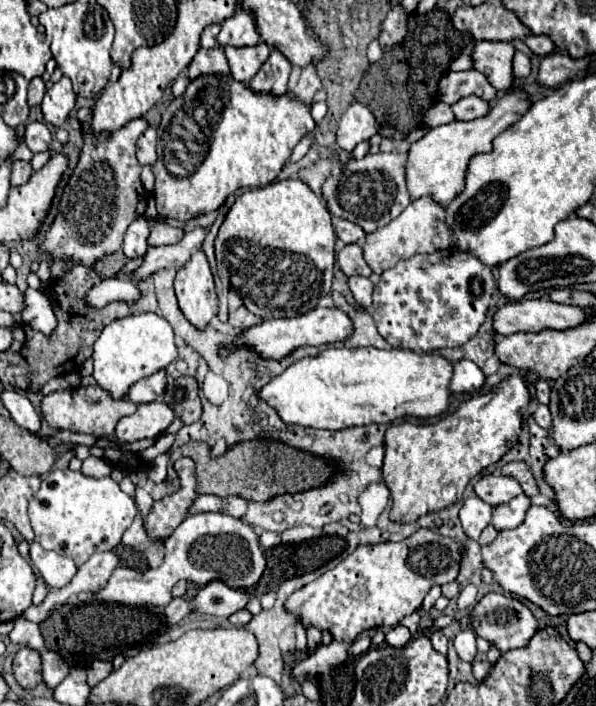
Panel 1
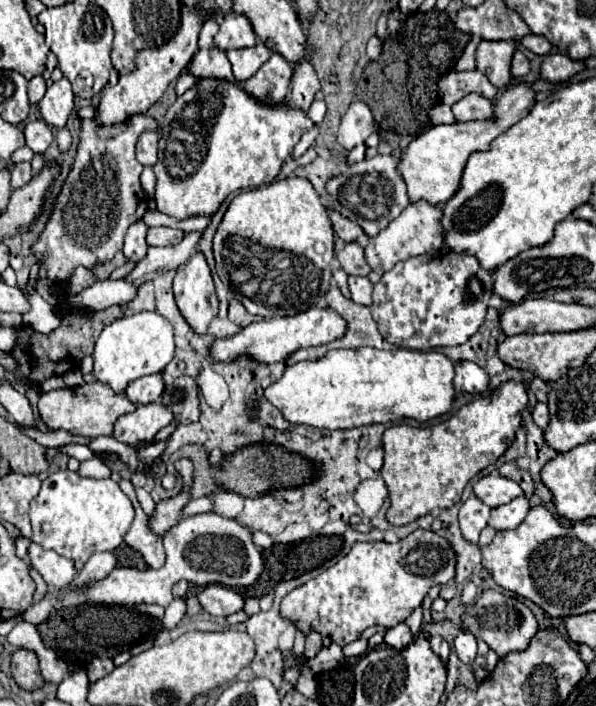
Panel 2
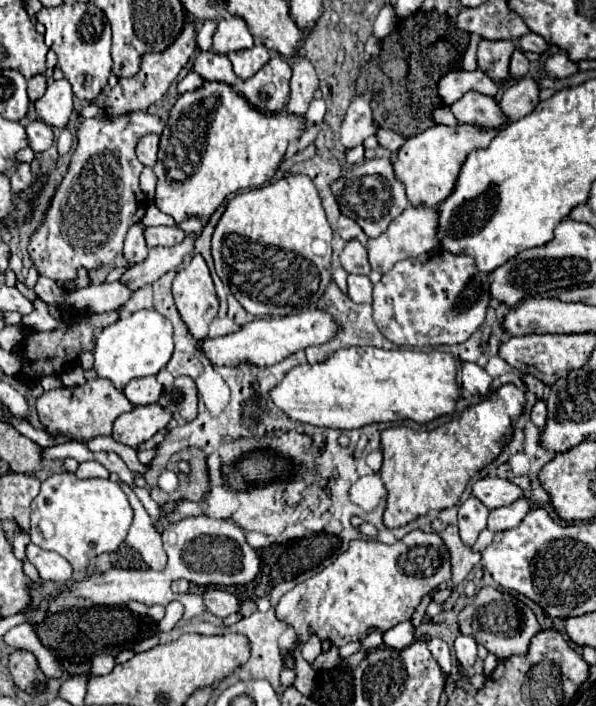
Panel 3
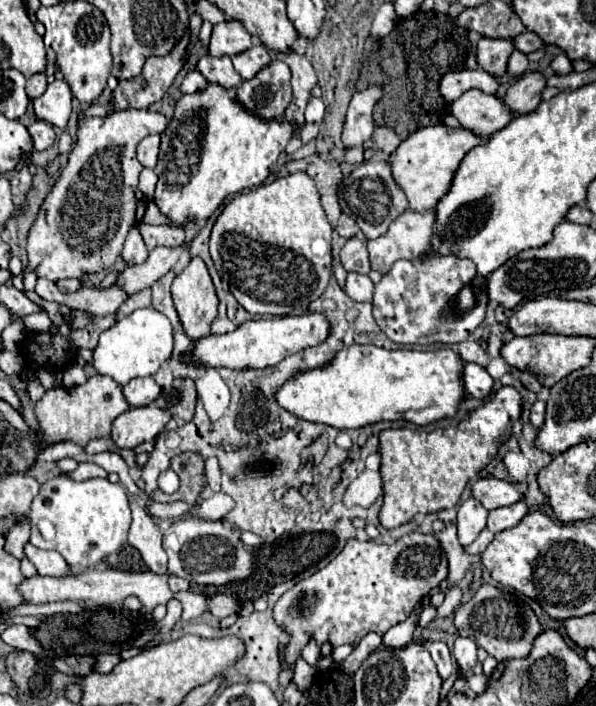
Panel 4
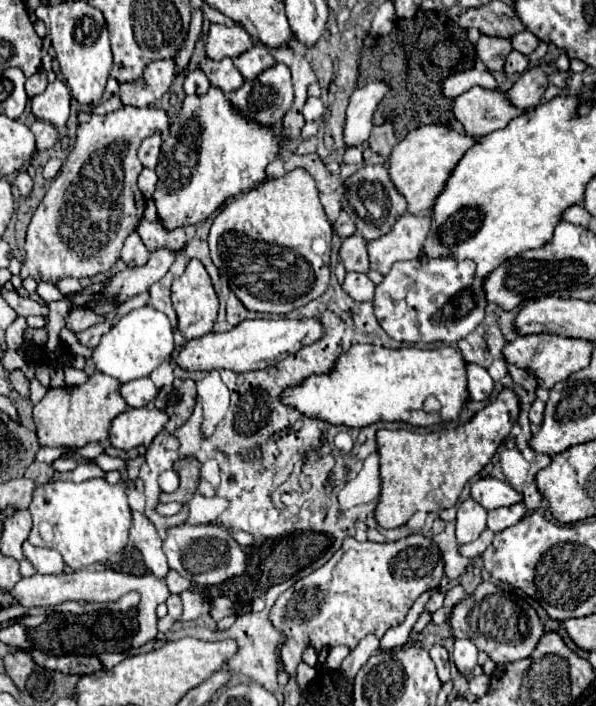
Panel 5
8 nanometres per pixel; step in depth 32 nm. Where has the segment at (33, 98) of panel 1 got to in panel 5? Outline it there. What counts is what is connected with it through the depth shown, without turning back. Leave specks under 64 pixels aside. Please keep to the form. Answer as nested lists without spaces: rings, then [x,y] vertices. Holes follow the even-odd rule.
[[[36,72],[26,80],[26,94],[32,98],[36,94],[42,94],[46,90],[46,74],[44,72]]]

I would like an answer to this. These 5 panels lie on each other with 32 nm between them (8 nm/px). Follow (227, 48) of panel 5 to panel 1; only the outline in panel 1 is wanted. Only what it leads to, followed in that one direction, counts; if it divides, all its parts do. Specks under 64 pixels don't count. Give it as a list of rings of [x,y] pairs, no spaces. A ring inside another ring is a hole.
[[[236,12],[236,16],[230,16],[224,20],[218,36],[216,36],[220,46],[256,46],[260,42],[260,34],[256,30],[254,18],[248,12]]]

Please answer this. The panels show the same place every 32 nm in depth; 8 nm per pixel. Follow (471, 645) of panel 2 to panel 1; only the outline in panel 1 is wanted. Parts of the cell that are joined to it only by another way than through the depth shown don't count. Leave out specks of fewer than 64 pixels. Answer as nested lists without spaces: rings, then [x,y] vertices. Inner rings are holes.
[[[464,628],[456,638],[454,638],[454,648],[464,662],[472,662],[476,656],[476,634],[470,628]]]

